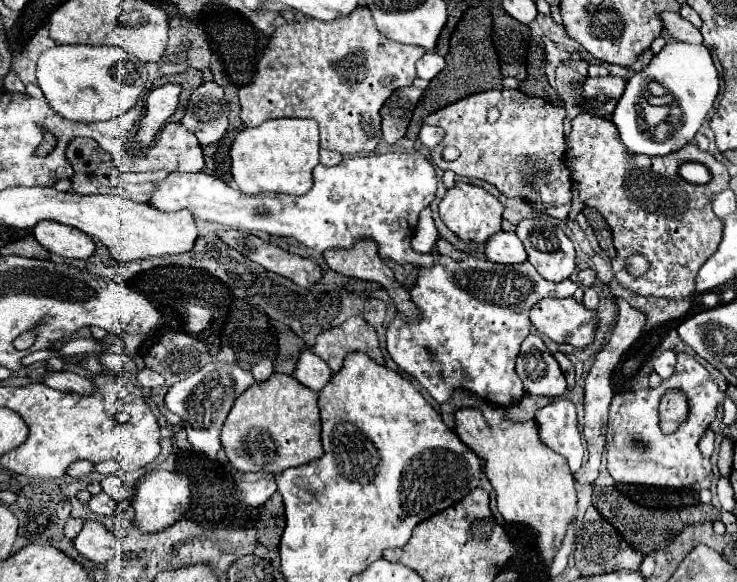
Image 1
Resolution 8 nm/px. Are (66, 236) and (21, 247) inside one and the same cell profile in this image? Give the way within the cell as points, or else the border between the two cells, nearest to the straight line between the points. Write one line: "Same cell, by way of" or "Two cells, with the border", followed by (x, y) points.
Two cells, with the border (32, 233), (35, 235), (37, 242), (39, 242), (39, 244), (41, 244), (43, 248), (46, 248), (51, 253)

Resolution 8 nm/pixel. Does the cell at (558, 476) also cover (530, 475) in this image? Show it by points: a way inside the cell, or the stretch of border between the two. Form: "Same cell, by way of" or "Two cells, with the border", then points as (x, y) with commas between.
Same cell, by way of (544, 473)

